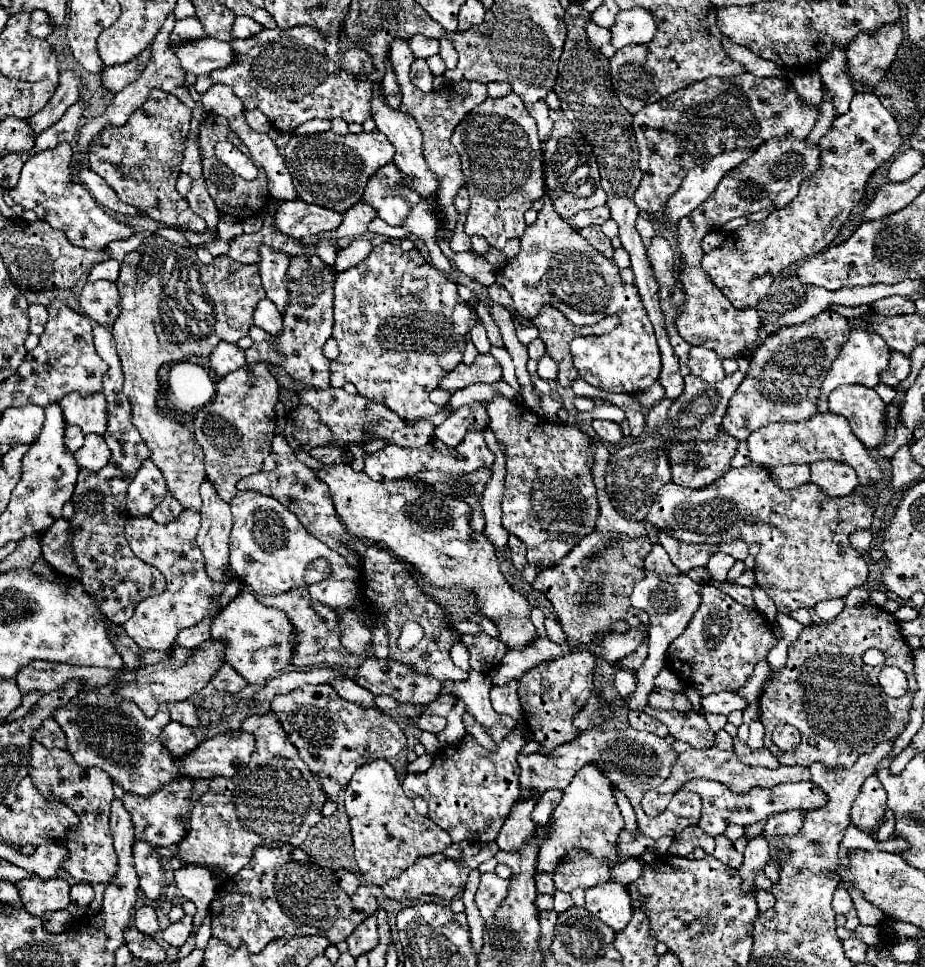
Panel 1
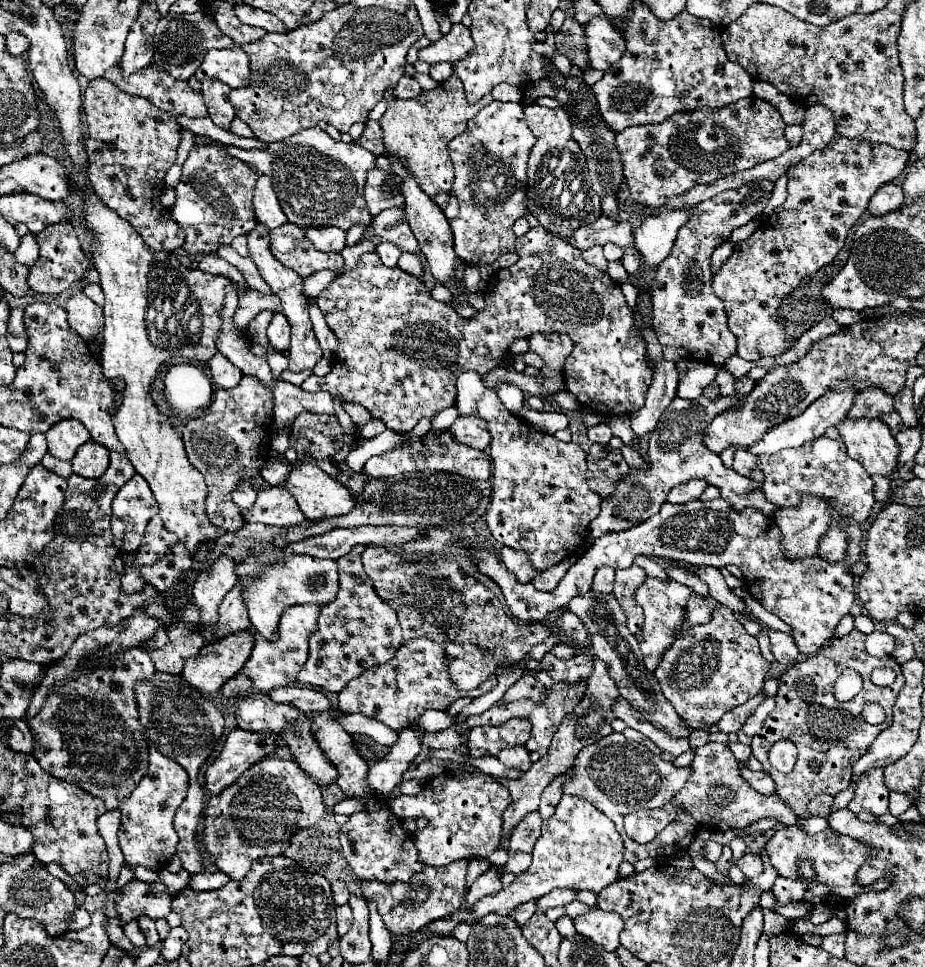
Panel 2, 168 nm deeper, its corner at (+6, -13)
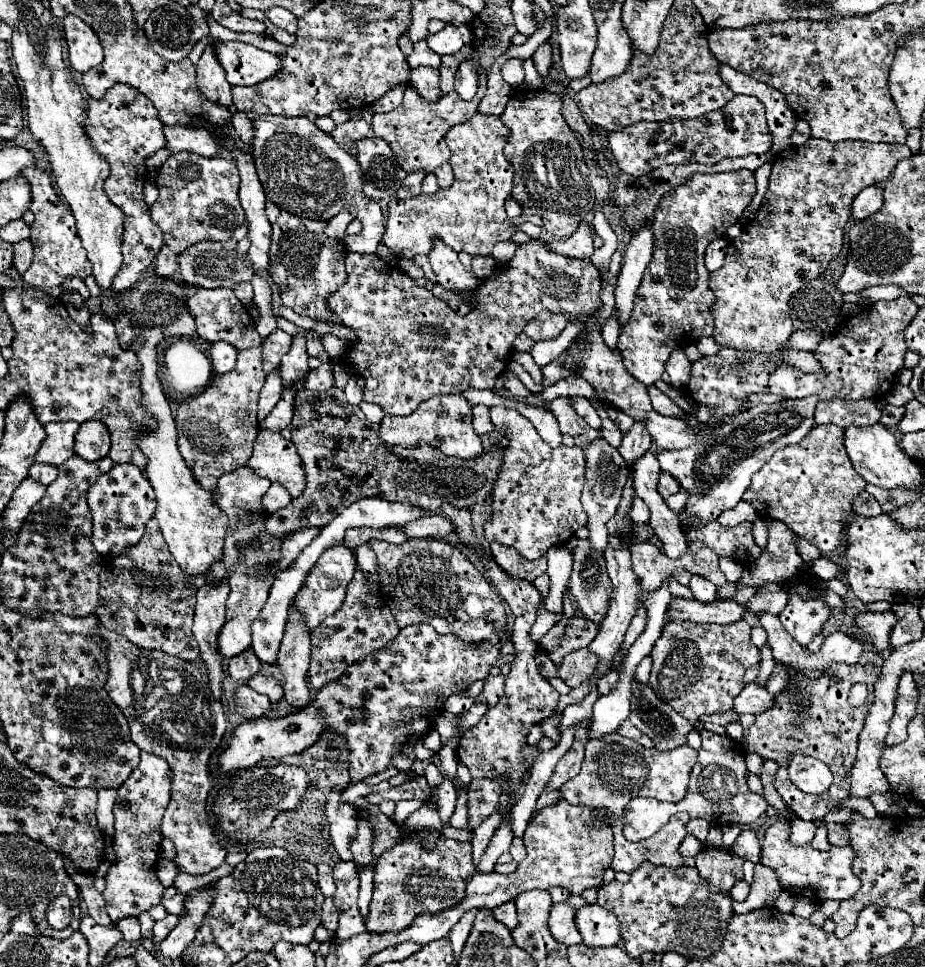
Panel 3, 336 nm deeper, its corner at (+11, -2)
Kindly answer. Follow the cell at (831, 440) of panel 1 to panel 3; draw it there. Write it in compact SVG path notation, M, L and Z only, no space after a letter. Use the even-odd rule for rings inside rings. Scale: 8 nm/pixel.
M821 425L813 427L801 443L777 449L765 467L753 475L743 501L751 503L761 517L783 521L821 553L833 553L843 543L843 519L853 515L851 503L867 485L849 463L843 439L845 429Z

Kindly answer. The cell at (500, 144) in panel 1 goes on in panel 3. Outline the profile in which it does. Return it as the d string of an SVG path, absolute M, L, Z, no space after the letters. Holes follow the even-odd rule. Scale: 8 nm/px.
M473 115L469 123L461 123L449 129L447 143L451 149L451 165L455 181L449 189L439 189L433 195L419 193L413 199L393 197L389 203L389 219L383 235L387 245L397 257L413 259L415 255L429 255L433 243L441 239L453 251L465 251L469 255L491 255L491 249L499 241L511 239L517 227L507 217L503 203L511 195L513 167L503 155L505 131L501 117Z

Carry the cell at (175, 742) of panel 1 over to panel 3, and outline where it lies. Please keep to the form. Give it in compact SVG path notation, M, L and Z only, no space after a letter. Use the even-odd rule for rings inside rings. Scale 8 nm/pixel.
M141 753L141 763L131 773L131 777L119 787L115 801L115 837L113 851L115 863L109 867L105 877L107 887L103 899L111 921L125 919L129 915L141 915L145 909L161 903L163 885L155 875L159 851L161 851L161 819L169 805L171 775L169 765L157 755Z

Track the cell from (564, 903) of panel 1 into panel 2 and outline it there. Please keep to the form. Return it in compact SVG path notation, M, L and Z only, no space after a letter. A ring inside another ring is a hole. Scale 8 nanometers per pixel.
M562 916L562 918L558 918L558 920L556 920L556 928L558 928L558 932L560 932L564 938L572 938L572 936L576 934L576 930L574 930L574 922L572 922L570 916Z

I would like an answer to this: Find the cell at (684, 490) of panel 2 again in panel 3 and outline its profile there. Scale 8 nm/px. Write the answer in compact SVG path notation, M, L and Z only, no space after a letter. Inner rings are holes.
M661 471L659 483L657 483L657 491L659 491L659 495L663 499L667 499L669 495L675 495L679 491L679 487L677 487L677 481L673 477L669 477L669 475L665 475L665 471Z

